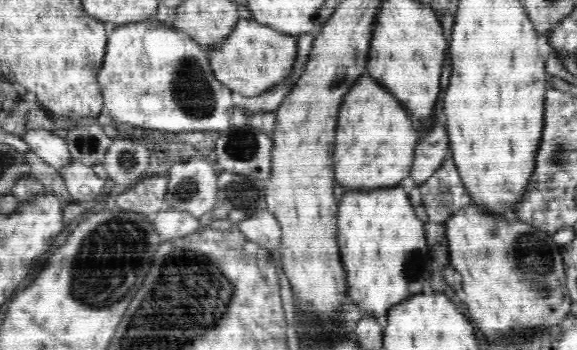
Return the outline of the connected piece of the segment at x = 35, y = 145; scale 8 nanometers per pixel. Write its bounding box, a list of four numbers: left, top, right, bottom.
[20,130,73,170]

